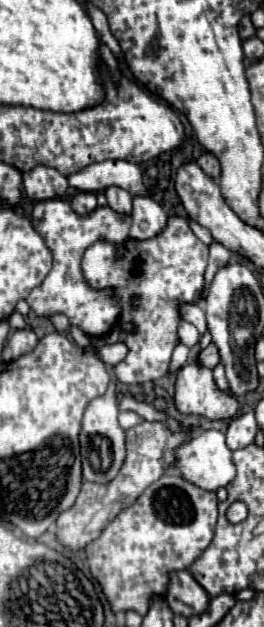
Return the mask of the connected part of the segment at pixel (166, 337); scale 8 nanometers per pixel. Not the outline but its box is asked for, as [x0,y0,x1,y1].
[81,214,209,384]

